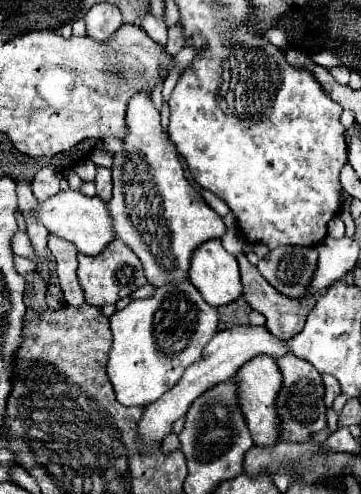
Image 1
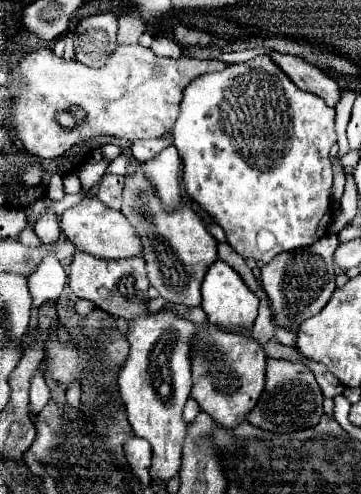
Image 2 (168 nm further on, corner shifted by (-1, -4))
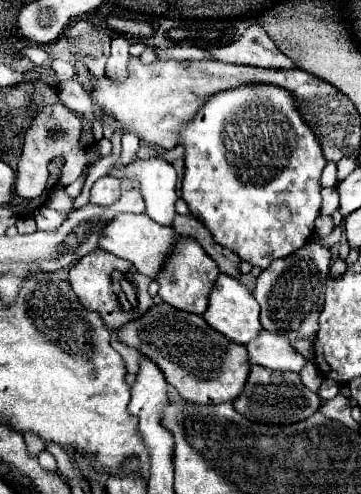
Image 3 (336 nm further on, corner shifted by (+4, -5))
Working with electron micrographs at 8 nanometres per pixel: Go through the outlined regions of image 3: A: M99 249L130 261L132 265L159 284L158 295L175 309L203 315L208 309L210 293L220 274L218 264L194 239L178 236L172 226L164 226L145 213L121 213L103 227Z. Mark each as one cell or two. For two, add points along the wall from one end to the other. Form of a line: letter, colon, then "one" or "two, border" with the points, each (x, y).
A: two, border (179, 236), (164, 265), (154, 277), (155, 279)

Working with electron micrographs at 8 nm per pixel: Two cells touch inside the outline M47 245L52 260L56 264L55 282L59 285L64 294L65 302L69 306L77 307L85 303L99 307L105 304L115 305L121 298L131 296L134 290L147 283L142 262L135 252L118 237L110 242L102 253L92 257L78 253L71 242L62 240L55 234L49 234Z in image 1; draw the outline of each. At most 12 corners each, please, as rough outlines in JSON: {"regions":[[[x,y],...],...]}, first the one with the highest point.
{"regions":[[[49,234],[55,282],[66,304],[85,304],[76,275],[78,250]],[[115,238],[98,256],[77,254],[85,303],[102,307],[147,281]]]}

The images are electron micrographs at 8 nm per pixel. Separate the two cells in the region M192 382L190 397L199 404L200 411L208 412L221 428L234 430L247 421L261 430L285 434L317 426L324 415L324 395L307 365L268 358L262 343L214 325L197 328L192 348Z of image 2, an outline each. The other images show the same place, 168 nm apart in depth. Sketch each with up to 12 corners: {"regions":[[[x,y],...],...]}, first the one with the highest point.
{"regions":[[[198,326],[190,397],[234,430],[263,395],[262,343]],[[268,358],[247,422],[280,434],[324,415],[307,365]]]}

